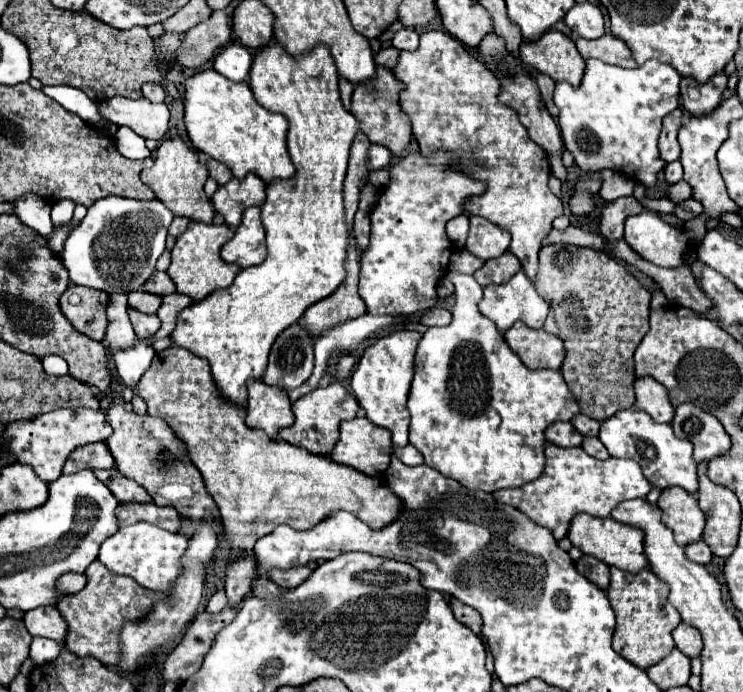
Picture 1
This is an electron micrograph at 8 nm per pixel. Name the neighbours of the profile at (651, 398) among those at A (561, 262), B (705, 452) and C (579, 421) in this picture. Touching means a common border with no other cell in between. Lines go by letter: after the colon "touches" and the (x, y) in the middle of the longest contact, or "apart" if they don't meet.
A: touches (634, 392)
B: touches (673, 415)
C: apart

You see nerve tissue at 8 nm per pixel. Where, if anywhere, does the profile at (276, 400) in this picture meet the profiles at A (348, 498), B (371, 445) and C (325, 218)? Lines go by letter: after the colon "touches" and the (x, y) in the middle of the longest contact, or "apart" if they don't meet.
A: touches (257, 429)
B: apart
C: touches (247, 390)

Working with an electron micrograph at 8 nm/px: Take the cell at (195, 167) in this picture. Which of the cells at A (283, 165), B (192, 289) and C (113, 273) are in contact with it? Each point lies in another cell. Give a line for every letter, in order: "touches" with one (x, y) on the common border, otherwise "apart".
A: touches (194, 149)
B: touches (201, 222)
C: touches (165, 206)

